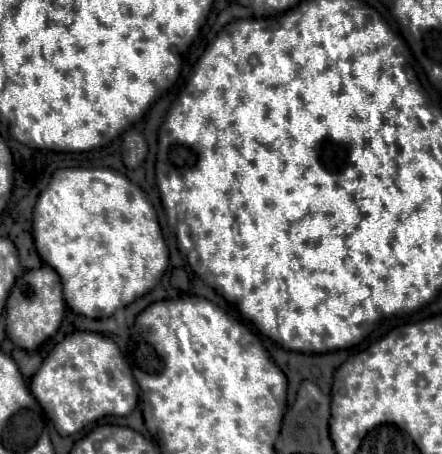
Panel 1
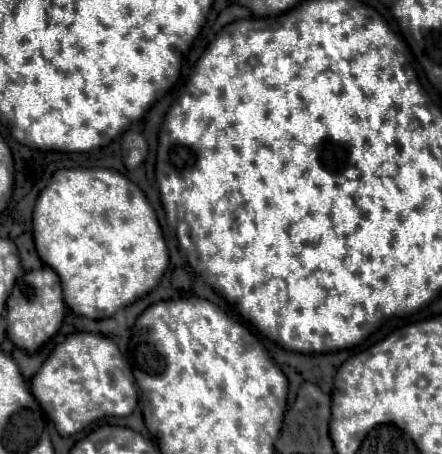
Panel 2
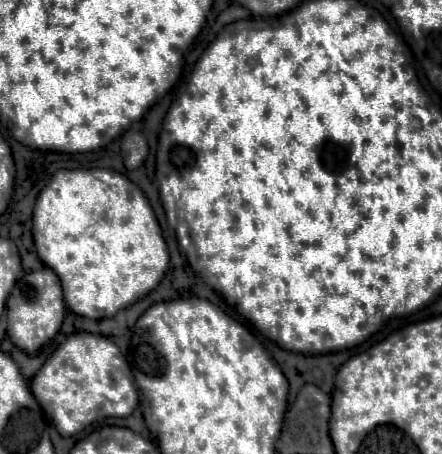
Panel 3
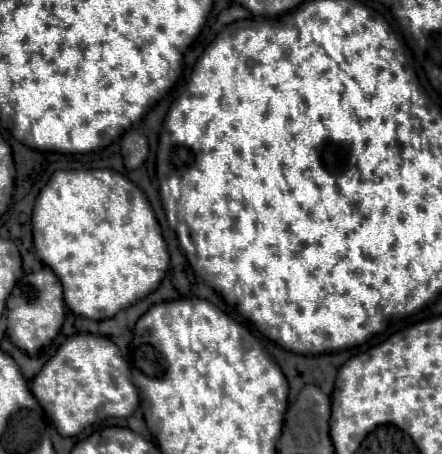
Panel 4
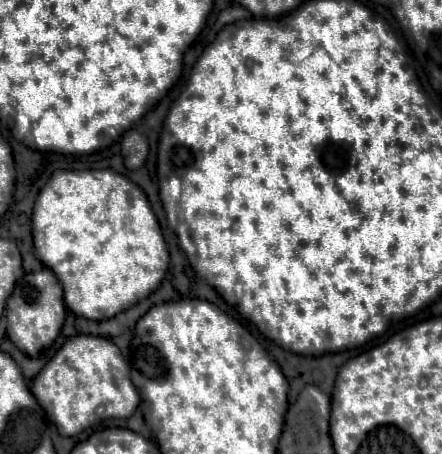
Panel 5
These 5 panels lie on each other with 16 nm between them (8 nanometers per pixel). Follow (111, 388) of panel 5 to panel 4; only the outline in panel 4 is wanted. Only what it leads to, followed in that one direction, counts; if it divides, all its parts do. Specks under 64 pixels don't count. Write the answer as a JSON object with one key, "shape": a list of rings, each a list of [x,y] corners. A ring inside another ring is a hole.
{"shape":[[[94,334],[70,336],[32,380],[32,394],[36,396],[38,404],[44,408],[48,418],[56,424],[56,430],[62,436],[76,436],[96,420],[104,420],[112,416],[128,418],[138,406],[138,390],[132,384],[132,378],[128,376],[128,362],[122,358],[118,346],[112,340]]]}

